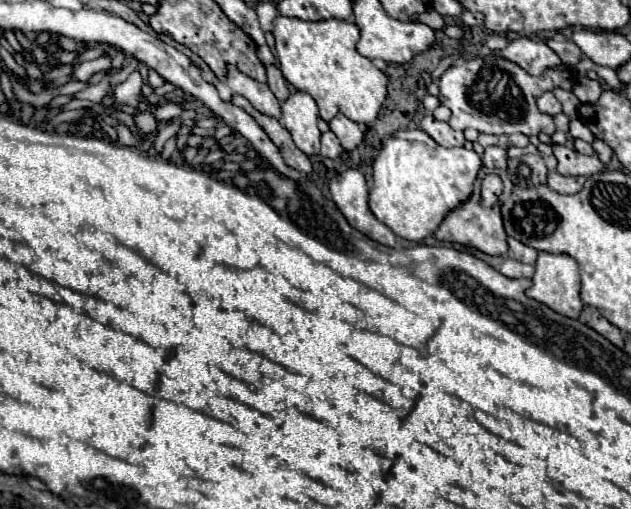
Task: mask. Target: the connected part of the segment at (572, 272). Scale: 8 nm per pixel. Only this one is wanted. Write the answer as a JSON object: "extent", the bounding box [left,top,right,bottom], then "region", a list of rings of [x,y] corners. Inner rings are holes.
{"extent":[525,252,583,318],"region":[[[541,252],[531,282],[531,288],[525,290],[527,298],[533,298],[567,318],[579,316],[583,306],[579,298],[579,270],[571,256]]]}

